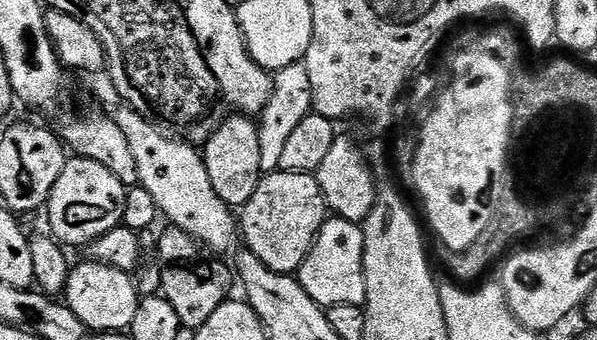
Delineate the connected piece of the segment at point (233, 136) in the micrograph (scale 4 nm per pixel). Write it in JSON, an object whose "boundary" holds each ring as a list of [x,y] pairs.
{"boundary":[[[229,115],[202,146],[206,171],[210,175],[210,187],[229,207],[243,207],[250,195],[258,191],[262,167],[262,147],[257,122],[248,115]]]}

